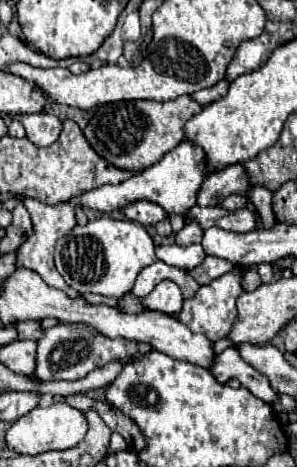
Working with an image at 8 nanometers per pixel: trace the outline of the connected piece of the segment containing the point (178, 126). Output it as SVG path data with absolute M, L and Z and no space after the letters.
M189 95L171 101L117 101L97 107L95 115L85 127L85 139L97 155L123 171L143 171L157 163L167 151L175 149L183 139L183 125L197 115L201 105Z

